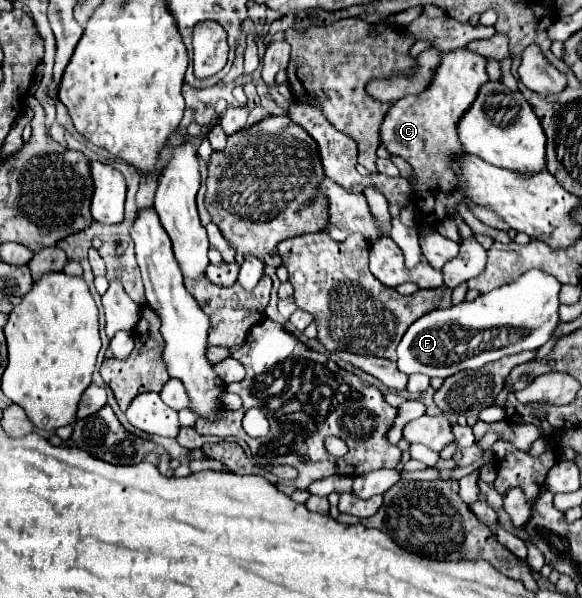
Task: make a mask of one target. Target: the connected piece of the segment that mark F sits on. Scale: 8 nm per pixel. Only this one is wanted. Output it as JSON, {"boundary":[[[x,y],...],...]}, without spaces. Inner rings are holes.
{"boundary":[[[532,269],[526,271],[516,283],[508,283],[478,295],[470,303],[464,301],[460,305],[452,305],[450,309],[426,313],[420,317],[420,321],[416,321],[416,325],[412,325],[412,329],[408,329],[408,333],[404,333],[402,341],[398,343],[398,369],[406,375],[424,373],[428,377],[446,379],[458,371],[480,369],[482,365],[504,355],[534,351],[544,345],[560,325],[560,289],[562,285],[556,281],[556,277]],[[502,327],[514,327],[526,331],[526,335],[514,345],[494,347],[494,329]]]}

